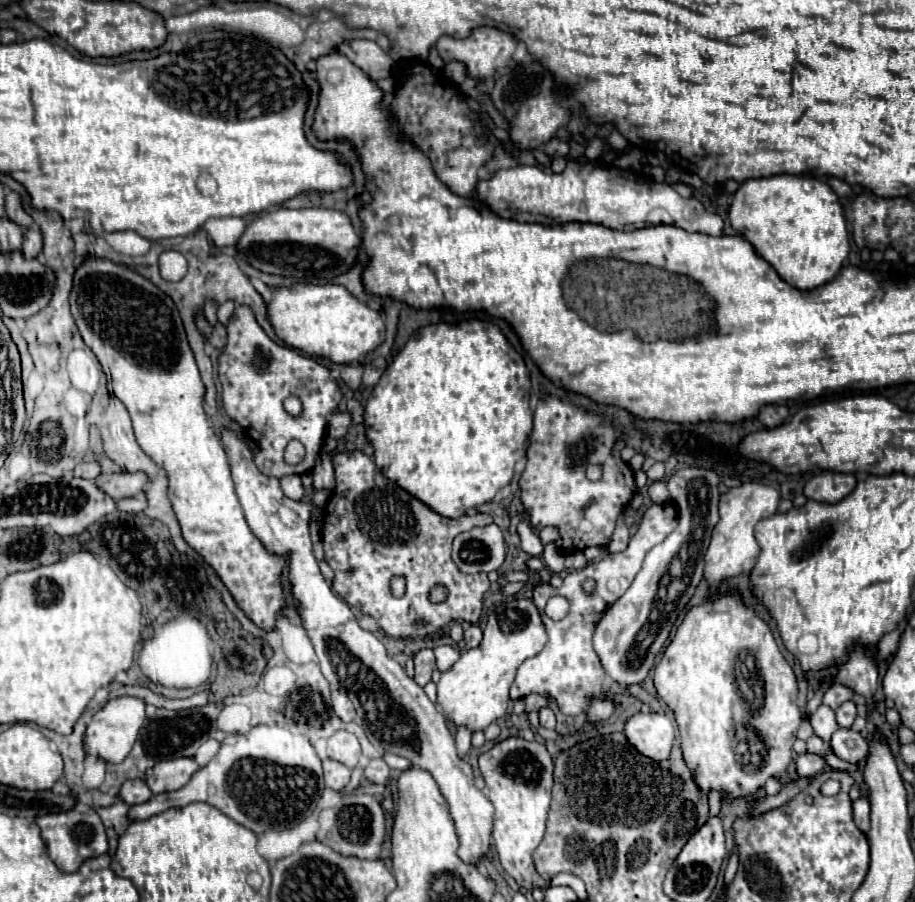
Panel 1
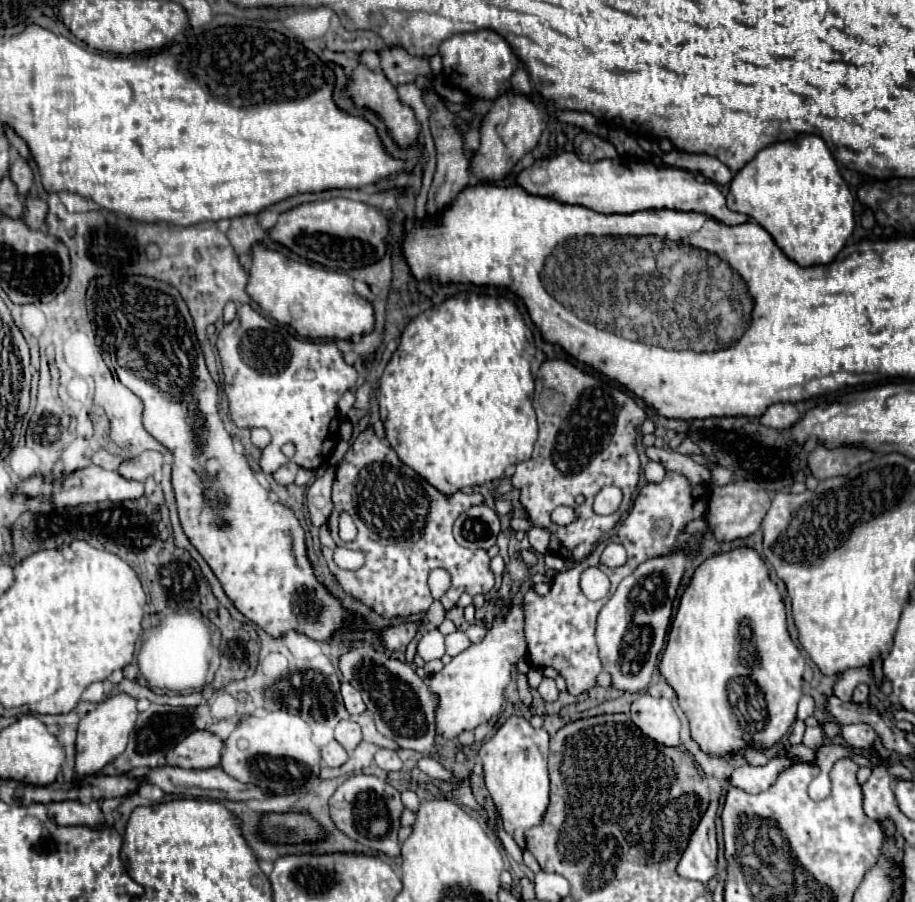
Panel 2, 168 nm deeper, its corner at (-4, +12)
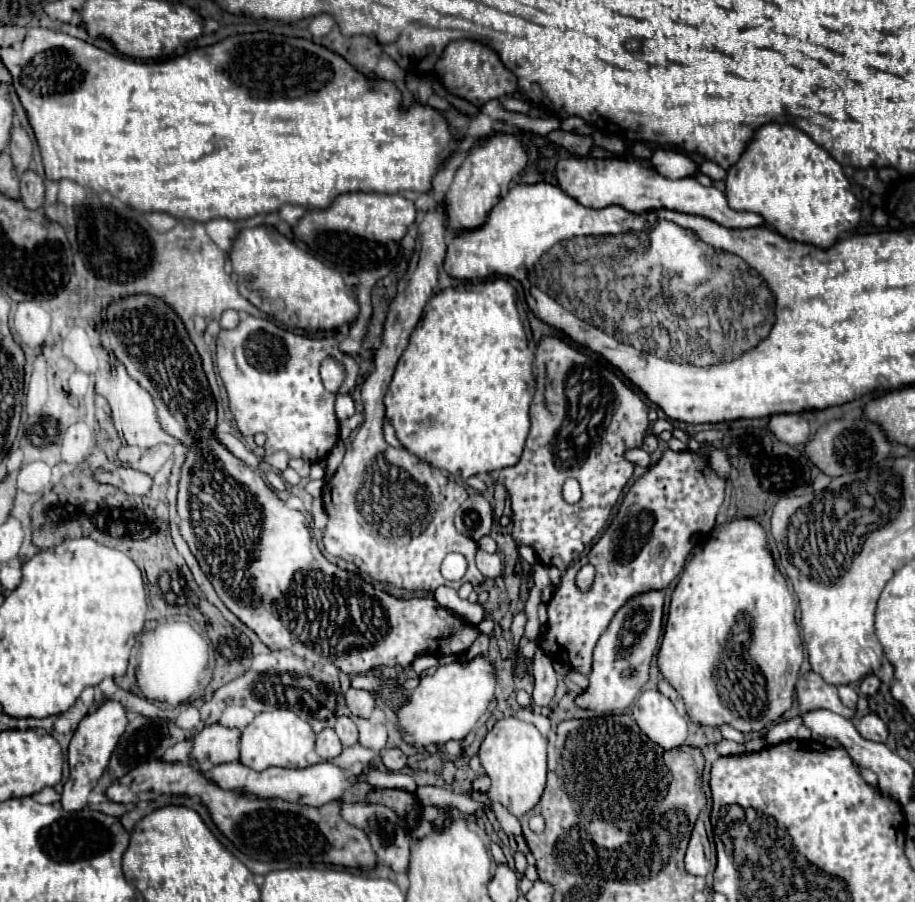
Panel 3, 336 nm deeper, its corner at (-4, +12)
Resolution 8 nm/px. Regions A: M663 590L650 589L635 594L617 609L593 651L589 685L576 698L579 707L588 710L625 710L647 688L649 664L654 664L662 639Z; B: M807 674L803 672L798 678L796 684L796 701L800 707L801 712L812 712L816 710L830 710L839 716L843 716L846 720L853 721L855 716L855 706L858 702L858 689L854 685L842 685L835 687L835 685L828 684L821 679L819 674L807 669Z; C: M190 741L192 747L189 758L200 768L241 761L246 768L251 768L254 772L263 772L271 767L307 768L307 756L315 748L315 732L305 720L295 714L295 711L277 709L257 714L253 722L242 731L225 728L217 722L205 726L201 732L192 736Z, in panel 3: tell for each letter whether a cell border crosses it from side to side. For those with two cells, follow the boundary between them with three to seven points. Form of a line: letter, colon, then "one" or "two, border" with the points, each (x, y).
A: one
B: two, border (838, 687), (839, 699), (845, 705), (854, 709)
C: two, border (241, 731), (239, 736), (239, 760)

